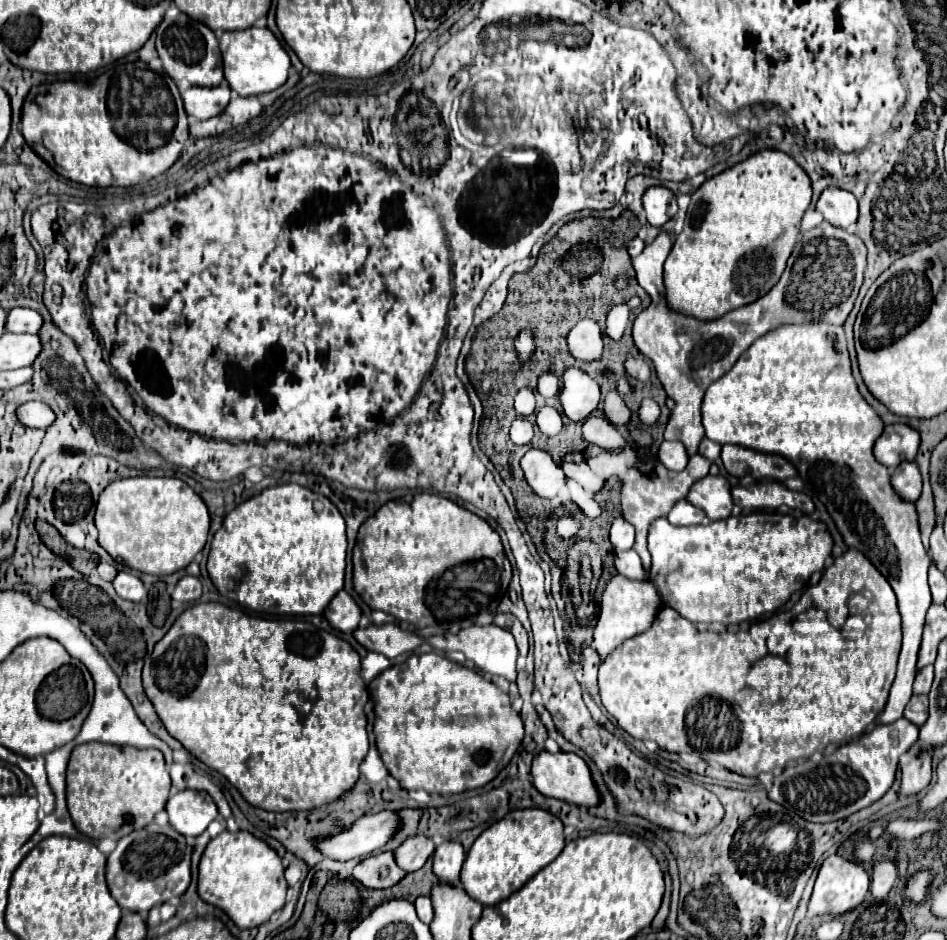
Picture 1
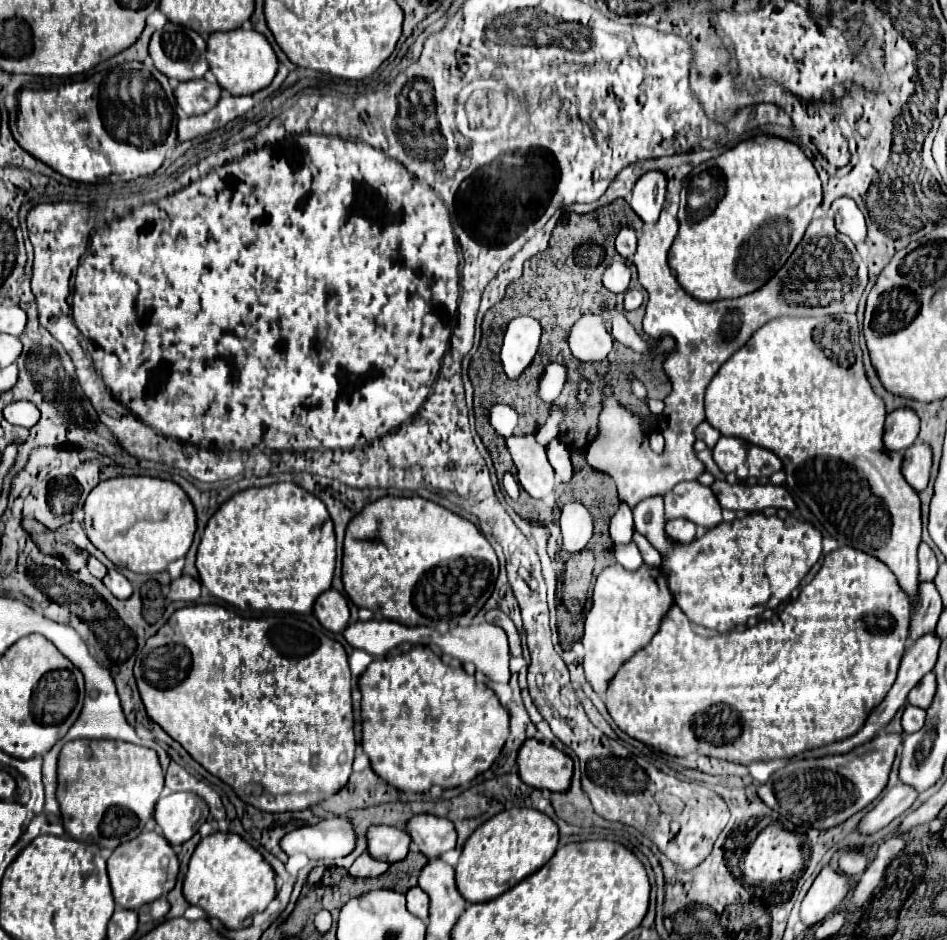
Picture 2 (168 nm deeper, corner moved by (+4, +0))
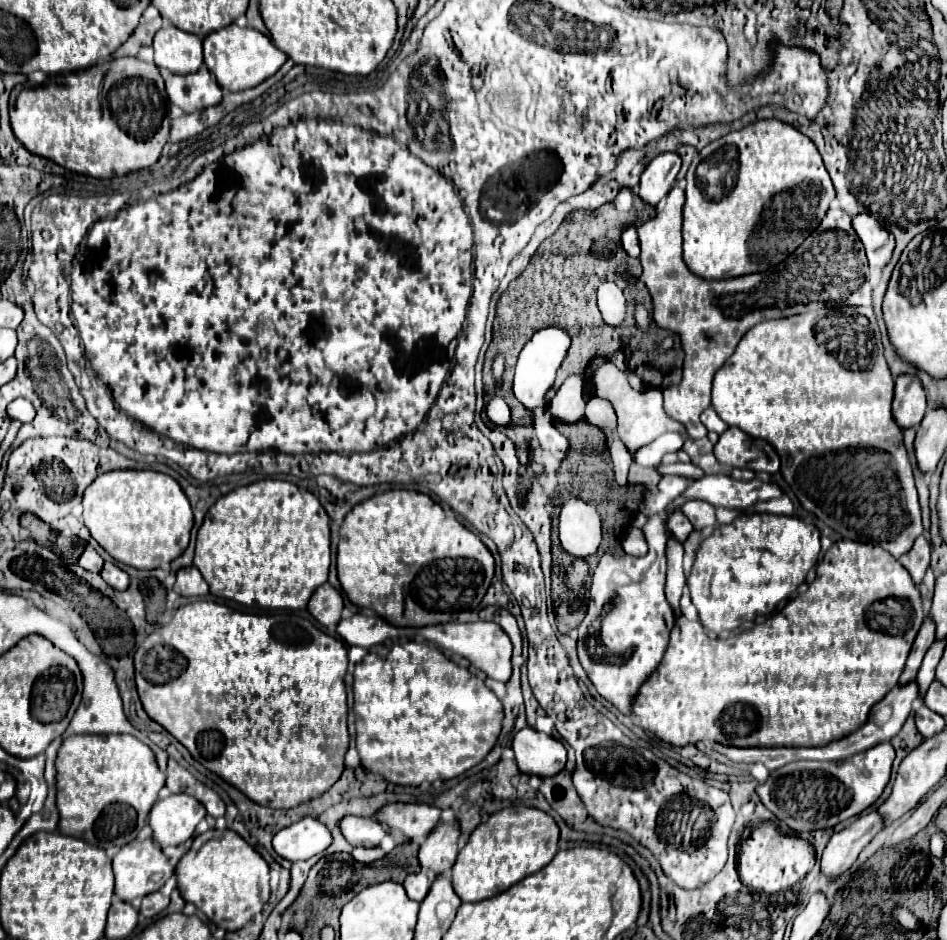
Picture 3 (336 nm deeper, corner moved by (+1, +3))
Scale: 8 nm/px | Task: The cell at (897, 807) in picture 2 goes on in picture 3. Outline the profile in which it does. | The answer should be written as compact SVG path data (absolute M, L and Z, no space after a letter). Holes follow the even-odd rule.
M873 810L859 816L841 832L835 832L823 852L821 870L827 876L837 876L845 872L859 856L859 852L885 828L885 818Z

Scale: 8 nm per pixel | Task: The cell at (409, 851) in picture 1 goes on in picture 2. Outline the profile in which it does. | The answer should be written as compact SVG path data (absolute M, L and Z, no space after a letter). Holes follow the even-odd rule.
M368 827L366 851L380 861L394 863L406 857L410 847L410 835L396 827Z

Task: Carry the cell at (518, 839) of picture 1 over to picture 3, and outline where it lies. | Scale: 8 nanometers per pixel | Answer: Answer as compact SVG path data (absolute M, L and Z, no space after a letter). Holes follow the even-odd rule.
M527 806L503 808L481 822L469 836L453 866L453 890L463 902L481 902L511 888L529 874L539 872L557 852L559 826L539 810Z

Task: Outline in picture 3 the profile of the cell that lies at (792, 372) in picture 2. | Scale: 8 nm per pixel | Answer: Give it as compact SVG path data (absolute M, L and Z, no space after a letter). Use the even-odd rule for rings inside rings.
M845 306L839 310L819 310L819 312L807 312L805 316L787 316L783 320L759 322L755 328L751 328L751 332L747 332L747 336L743 336L743 340L735 348L733 356L715 374L711 404L727 426L737 426L739 430L747 432L751 438L763 438L777 450L777 454L781 458L781 474L807 512L815 514L831 530L839 532L843 538L849 538L855 542L879 544L893 558L901 558L903 554L907 554L913 548L913 542L917 540L917 536L923 534L923 522L921 522L921 506L919 506L919 496L917 496L917 488L915 488L913 468L911 468L907 450L903 446L903 432L897 428L895 420L891 420L893 386L895 386L895 382L893 382L893 376L891 376L885 356L883 356L879 326L873 316L873 310L861 308L861 306Z

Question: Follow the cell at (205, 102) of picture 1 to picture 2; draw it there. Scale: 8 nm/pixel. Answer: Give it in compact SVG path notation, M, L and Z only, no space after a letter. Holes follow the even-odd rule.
M214 77L184 81L176 85L174 97L186 115L204 115L218 103L220 85Z

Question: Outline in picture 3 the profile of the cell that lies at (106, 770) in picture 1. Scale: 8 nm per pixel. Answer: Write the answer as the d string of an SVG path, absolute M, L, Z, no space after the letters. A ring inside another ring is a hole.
M69 736L63 740L57 756L57 808L61 816L59 832L67 836L79 836L89 844L115 854L123 844L135 840L139 830L147 824L149 810L157 802L157 794L163 786L165 774L159 770L155 754L135 736Z

